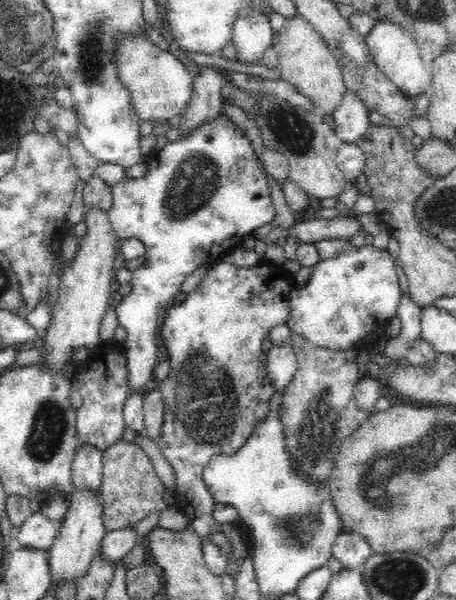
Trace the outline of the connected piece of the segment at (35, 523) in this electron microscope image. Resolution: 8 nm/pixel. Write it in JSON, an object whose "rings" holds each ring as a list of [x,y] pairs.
{"rings":[[[41,510],[28,515],[20,526],[17,539],[22,546],[32,549],[46,549],[53,544],[57,536],[58,524],[50,521]]]}

